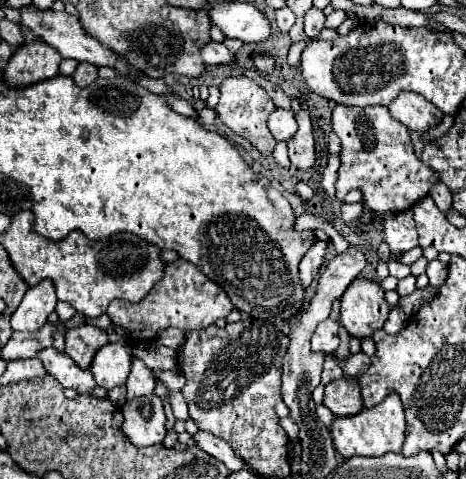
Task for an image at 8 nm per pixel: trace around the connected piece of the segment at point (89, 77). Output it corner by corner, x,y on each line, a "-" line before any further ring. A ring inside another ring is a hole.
78,64
76,72
72,74
74,84
76,84
76,86
80,86
80,88
84,88
84,86
92,84
96,78
98,78
98,68
96,68
94,64

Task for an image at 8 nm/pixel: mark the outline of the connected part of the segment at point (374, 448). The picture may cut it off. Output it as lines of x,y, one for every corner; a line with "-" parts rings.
396,392
388,394
378,406
374,408
364,408
362,412
346,418
334,418
330,432
334,438
336,450
344,458
352,456
382,456
388,452
400,452
404,444
404,430
406,430
406,420
404,420
404,406
400,402
400,396

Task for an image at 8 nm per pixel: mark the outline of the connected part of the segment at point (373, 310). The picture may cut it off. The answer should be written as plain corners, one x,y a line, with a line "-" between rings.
366,278
352,282
340,300
340,322
350,332
350,336
360,340
380,330
390,312
382,286

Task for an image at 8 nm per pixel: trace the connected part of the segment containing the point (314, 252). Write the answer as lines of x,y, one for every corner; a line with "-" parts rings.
318,242
304,256
304,260
300,262
300,274
302,274
304,286
308,286
314,280
314,276
318,274
318,270
324,264
324,256
326,256
326,242

